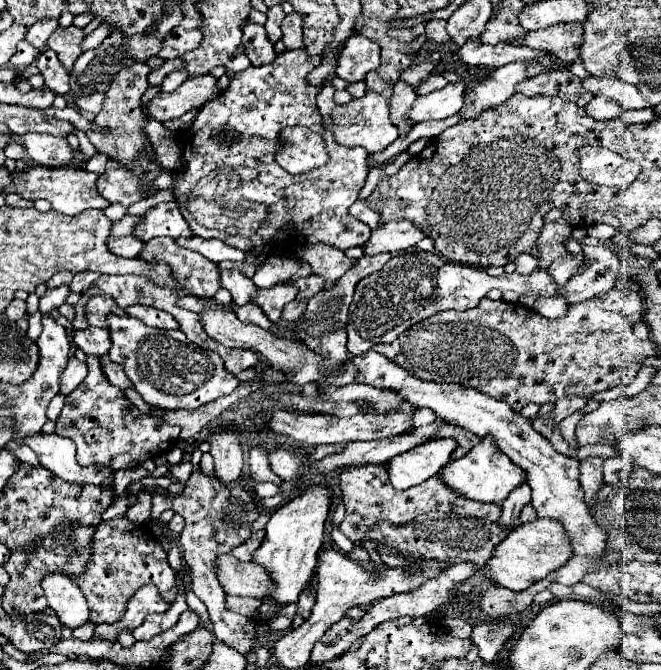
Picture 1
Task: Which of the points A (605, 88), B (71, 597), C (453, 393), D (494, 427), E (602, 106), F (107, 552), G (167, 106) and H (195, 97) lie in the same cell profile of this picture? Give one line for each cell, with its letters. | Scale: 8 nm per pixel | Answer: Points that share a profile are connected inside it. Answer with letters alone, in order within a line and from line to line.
A
B
C D
E
F
G H

